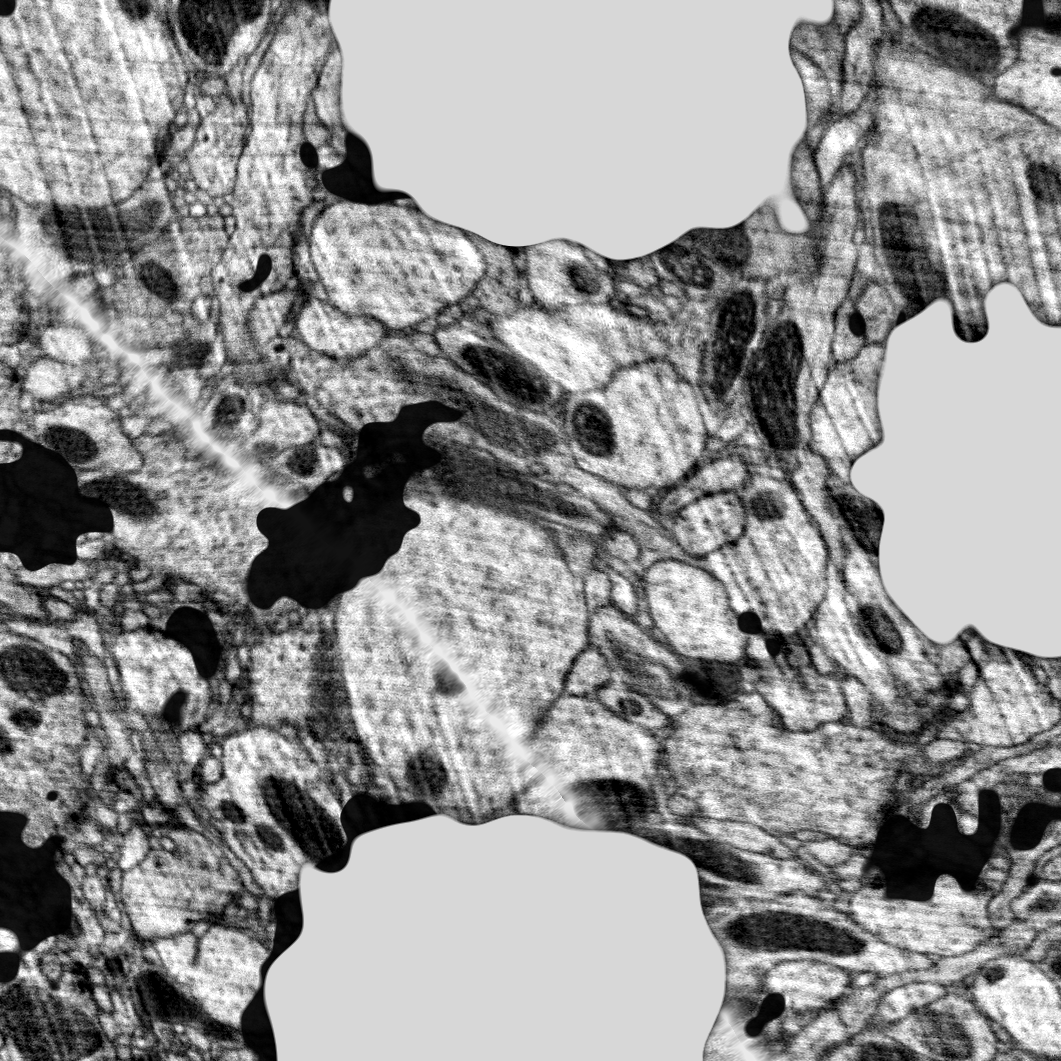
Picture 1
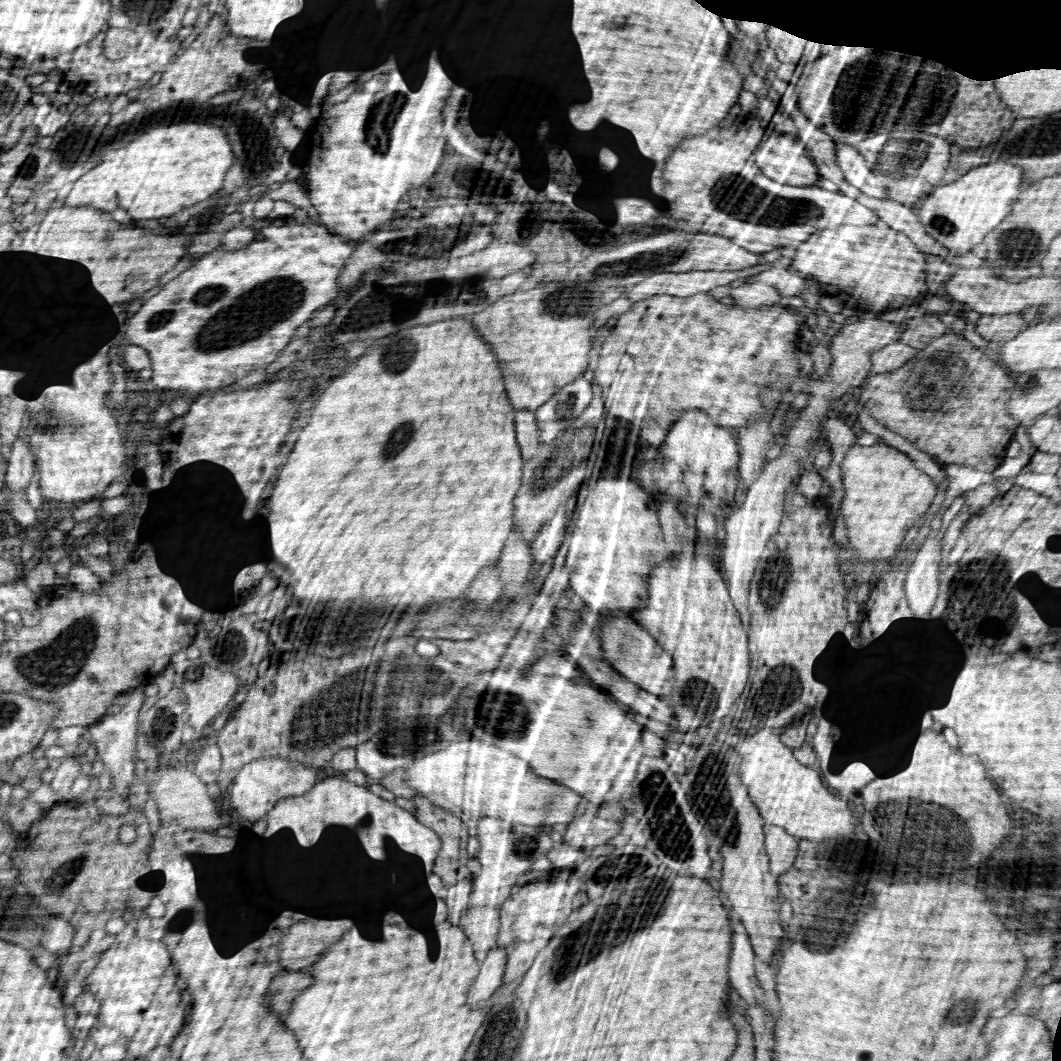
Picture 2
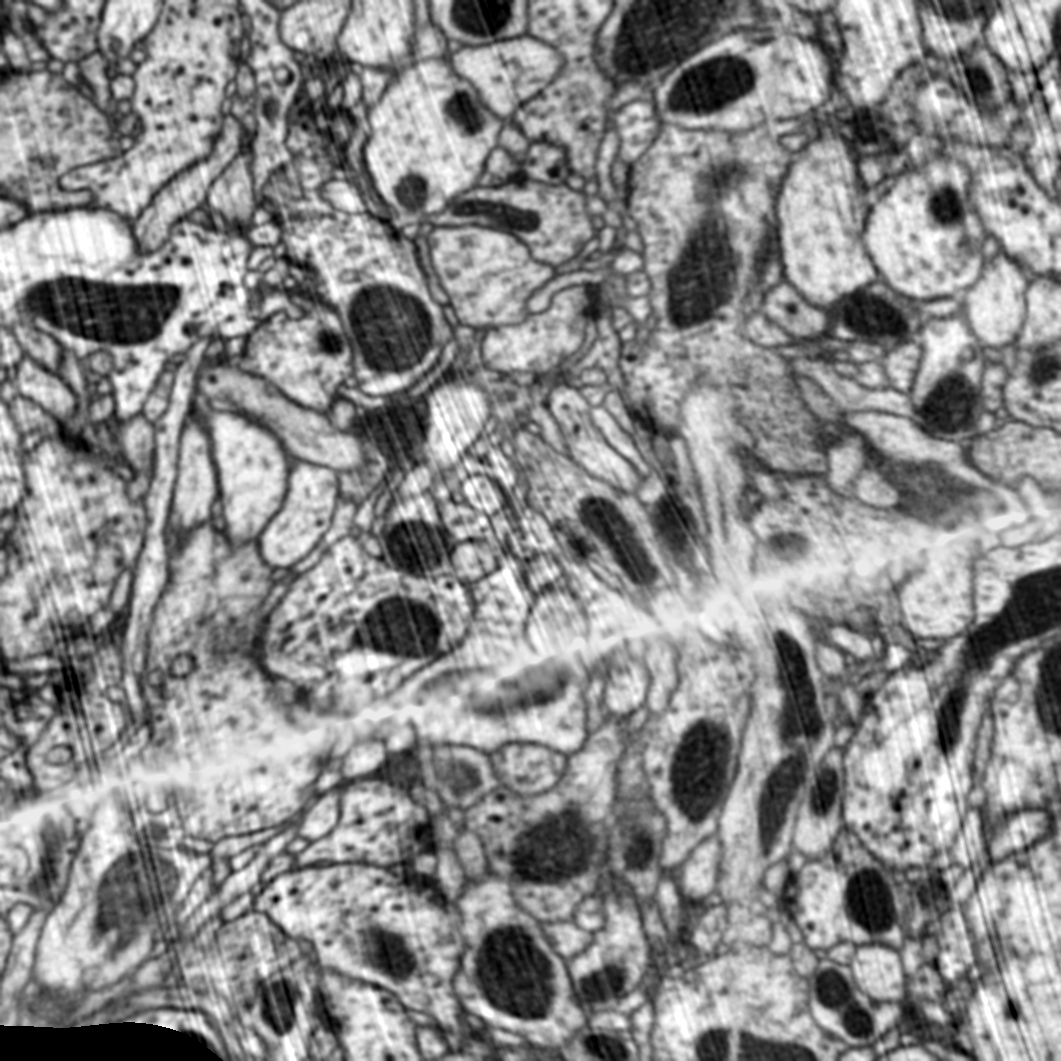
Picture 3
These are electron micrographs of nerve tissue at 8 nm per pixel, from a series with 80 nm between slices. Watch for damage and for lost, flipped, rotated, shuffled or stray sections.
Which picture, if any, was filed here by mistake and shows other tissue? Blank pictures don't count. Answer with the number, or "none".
3

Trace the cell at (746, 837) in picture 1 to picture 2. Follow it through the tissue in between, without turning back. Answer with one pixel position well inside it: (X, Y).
(684, 284)

